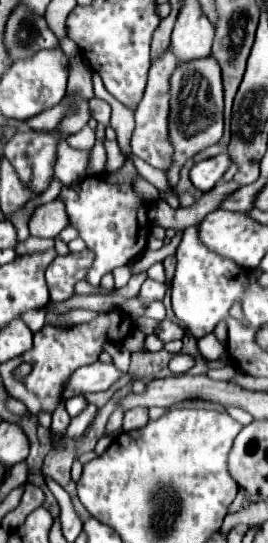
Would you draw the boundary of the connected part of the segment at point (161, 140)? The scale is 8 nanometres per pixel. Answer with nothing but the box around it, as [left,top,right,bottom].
[130,46,176,170]

